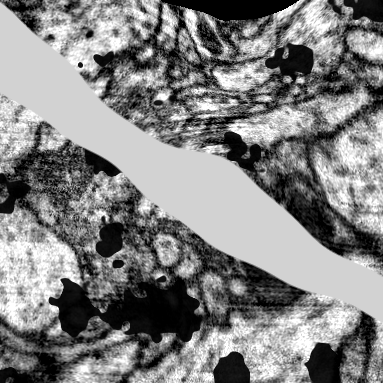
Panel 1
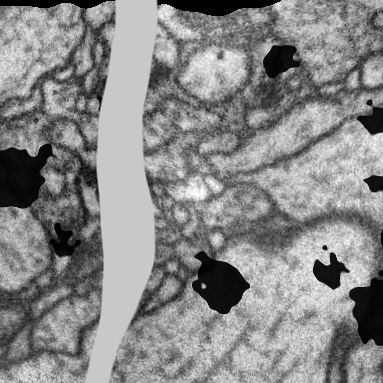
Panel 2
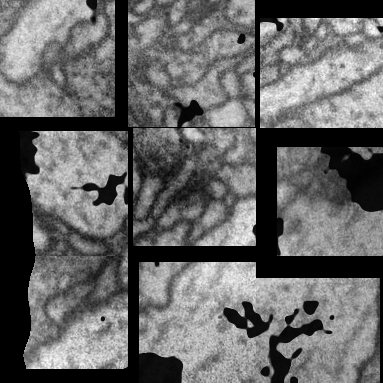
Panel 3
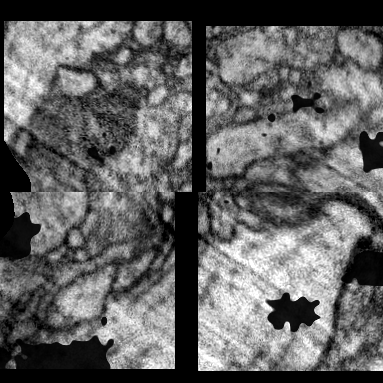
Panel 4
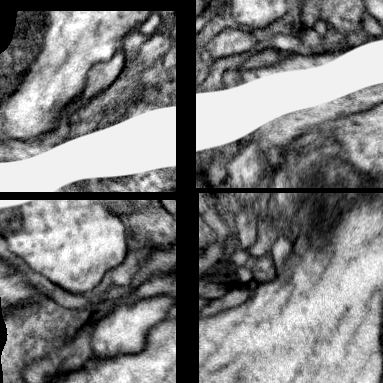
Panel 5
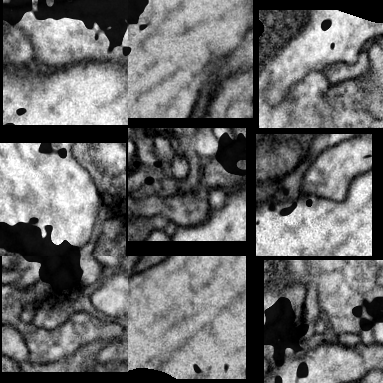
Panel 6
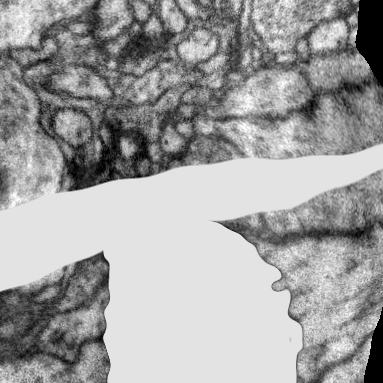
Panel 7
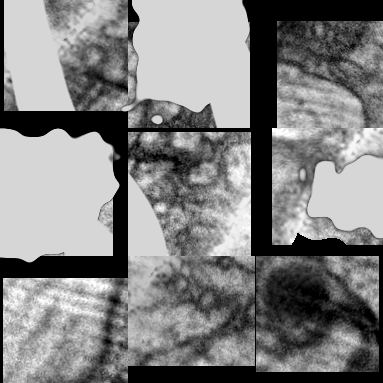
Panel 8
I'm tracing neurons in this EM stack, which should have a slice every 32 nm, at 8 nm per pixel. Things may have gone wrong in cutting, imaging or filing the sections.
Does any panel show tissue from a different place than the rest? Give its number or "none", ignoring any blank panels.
none

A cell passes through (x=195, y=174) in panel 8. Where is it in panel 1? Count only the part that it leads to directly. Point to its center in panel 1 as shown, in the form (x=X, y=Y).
(x=196, y=78)

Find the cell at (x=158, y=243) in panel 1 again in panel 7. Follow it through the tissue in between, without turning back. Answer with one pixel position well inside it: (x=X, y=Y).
(x=142, y=163)

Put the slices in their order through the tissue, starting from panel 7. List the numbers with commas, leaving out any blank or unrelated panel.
7, 6, 2, 3, 5, 1, 4, 8

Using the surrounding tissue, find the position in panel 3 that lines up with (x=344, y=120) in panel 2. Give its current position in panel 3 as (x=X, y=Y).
(x=378, y=67)

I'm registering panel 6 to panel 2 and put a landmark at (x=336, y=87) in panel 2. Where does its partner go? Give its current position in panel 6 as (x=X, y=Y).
(x=354, y=339)

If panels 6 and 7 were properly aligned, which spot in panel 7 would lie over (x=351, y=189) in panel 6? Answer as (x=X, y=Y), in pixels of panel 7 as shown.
(x=83, y=352)

